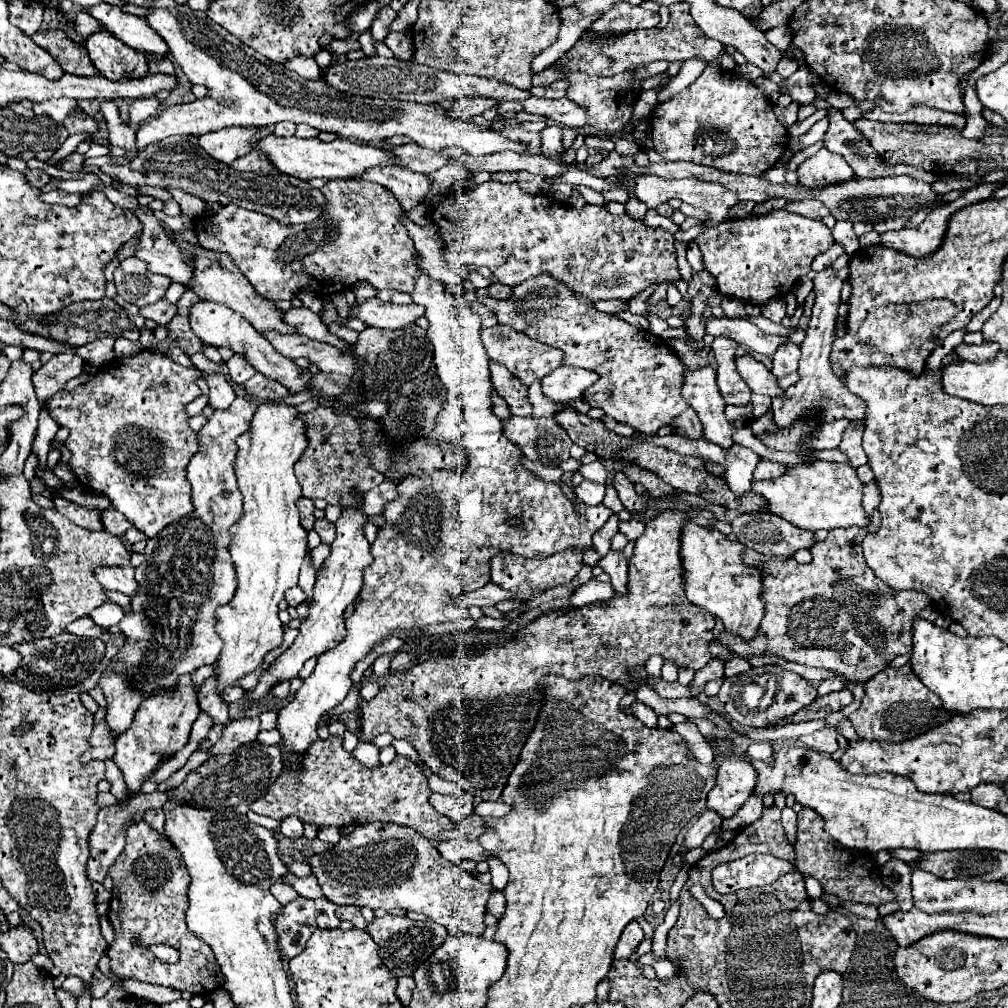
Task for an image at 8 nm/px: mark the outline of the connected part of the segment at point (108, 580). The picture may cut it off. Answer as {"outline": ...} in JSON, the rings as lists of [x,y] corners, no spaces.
{"outline":[[[97,566],[95,568],[95,578],[99,584],[107,590],[117,590],[127,596],[131,596],[137,588],[135,578],[133,578],[133,568],[129,566]]]}

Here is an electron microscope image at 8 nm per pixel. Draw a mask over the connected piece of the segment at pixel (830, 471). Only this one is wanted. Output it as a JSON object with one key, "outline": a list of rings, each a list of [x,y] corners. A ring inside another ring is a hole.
{"outline":[[[813,462],[807,466],[787,468],[783,476],[773,480],[753,480],[753,492],[765,498],[767,512],[785,518],[803,530],[833,530],[849,526],[867,526],[867,516],[861,506],[863,484],[855,468],[837,462]]]}

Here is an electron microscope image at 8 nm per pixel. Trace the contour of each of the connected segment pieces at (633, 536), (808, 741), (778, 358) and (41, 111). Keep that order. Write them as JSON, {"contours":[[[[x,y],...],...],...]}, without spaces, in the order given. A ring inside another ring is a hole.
{"contours":[[[[631,518],[629,522],[619,522],[619,532],[623,532],[629,540],[637,540],[643,534],[643,530],[645,530],[645,524],[635,518]]],[[[831,728],[813,732],[809,736],[801,736],[799,742],[805,744],[807,748],[811,748],[811,750],[819,750],[819,752],[827,752],[827,754],[833,754],[839,748],[839,744],[837,744],[837,732],[833,732]]],[[[787,342],[783,348],[779,348],[779,352],[775,352],[771,374],[773,374],[775,378],[781,378],[781,376],[785,376],[785,374],[795,372],[795,370],[797,370],[799,356],[801,356],[799,346],[797,346],[797,344]]],[[[57,98],[57,100],[33,102],[33,112],[39,114],[39,116],[49,116],[49,118],[53,118],[53,120],[63,120],[75,106],[77,106],[77,100]]]]}

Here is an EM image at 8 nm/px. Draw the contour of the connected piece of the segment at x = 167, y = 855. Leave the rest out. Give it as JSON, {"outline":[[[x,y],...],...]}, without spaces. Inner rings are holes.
{"outline":[[[143,820],[133,824],[127,828],[127,844],[109,868],[109,876],[113,878],[115,888],[107,916],[115,930],[115,940],[111,942],[107,954],[109,968],[119,980],[133,978],[191,994],[211,994],[223,986],[223,974],[219,972],[211,948],[191,934],[185,924],[185,912],[189,908],[187,868],[183,868],[179,852],[175,852],[175,846],[169,840],[163,840],[163,836],[159,836]],[[133,938],[139,938],[143,946],[131,946]],[[153,944],[173,946],[179,952],[179,960],[175,964],[161,962],[149,950]]]}

